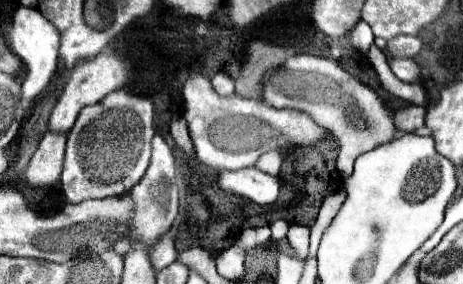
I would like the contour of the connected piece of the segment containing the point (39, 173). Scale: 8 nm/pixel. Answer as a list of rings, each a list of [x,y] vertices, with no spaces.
[[[54,132],[44,134],[26,170],[26,182],[32,188],[54,186],[58,182],[62,170],[64,146],[66,146],[66,134],[54,134]]]

